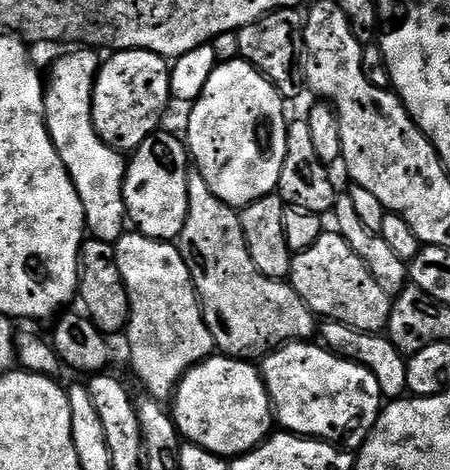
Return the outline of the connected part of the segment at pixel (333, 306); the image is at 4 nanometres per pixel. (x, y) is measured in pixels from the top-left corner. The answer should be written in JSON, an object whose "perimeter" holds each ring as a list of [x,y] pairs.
{"perimeter":[[[326,230],[318,238],[318,242],[314,242],[314,246],[293,255],[290,283],[292,289],[302,298],[302,302],[306,302],[308,309],[325,321],[340,320],[346,326],[363,332],[380,332],[388,327],[393,297],[388,296],[386,290],[378,286],[378,282],[374,282],[374,274],[366,270],[366,262],[362,262],[362,258],[354,254],[354,250],[339,231]]]}

